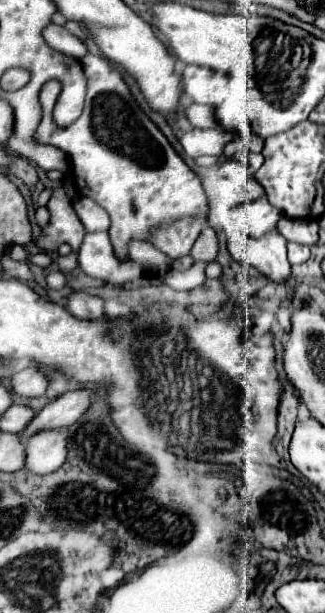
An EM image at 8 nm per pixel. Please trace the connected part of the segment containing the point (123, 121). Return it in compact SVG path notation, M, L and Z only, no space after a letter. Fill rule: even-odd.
M86 55L80 59L80 63L88 79L88 101L86 101L84 113L80 115L78 121L74 121L72 125L64 129L54 125L54 121L50 119L52 113L42 113L42 121L34 133L34 141L42 145L58 147L70 157L72 171L74 171L74 185L78 193L86 193L96 203L100 203L100 207L108 211L112 219L108 233L110 233L114 252L118 257L126 257L128 255L126 245L130 239L146 241L152 227L174 221L178 217L186 217L186 215L206 217L208 203L206 203L206 195L202 191L202 183L198 175L180 159L180 155L172 149L172 145L160 133L160 129L140 111L126 83L122 81L122 75L100 55ZM112 99L122 99L120 103L124 105L124 109L106 105L106 103L112 103Z

